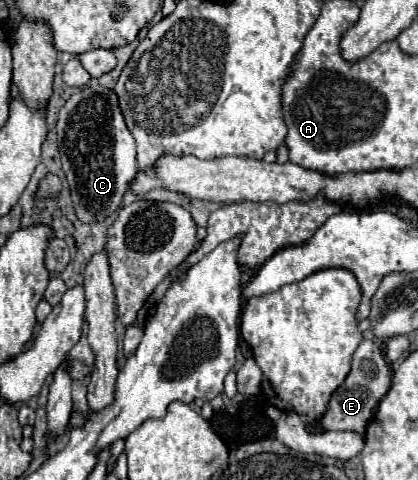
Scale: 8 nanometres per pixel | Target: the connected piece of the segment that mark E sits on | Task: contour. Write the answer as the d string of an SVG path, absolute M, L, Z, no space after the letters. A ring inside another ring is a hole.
M362 340L358 350L352 356L352 368L346 380L330 396L328 408L318 420L318 424L324 430L352 430L352 432L364 434L364 428L368 426L368 420L372 420L372 412L376 410L376 404L384 398L384 392L388 392L390 388L390 378L392 378L392 372L384 360L380 346L372 340Z

